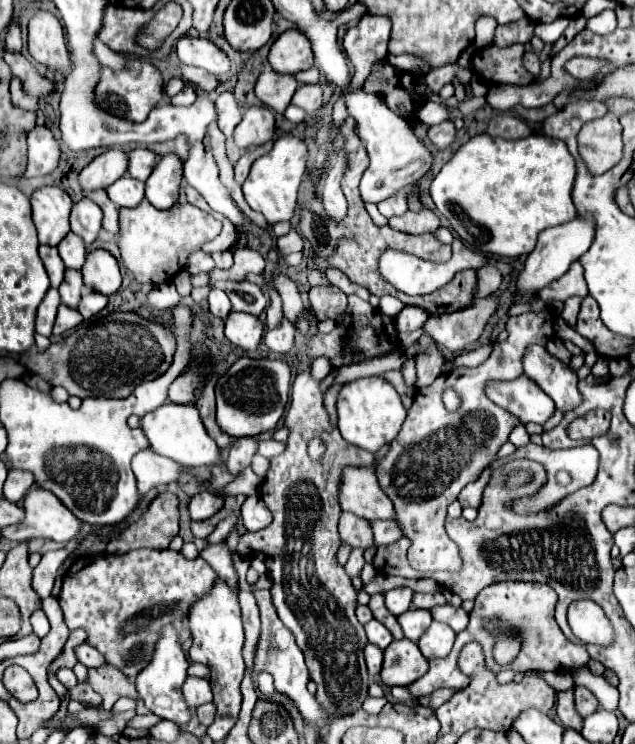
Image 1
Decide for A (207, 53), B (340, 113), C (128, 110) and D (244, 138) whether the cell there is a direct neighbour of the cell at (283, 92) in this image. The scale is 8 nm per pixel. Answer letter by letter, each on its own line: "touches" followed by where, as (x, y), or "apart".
A: apart
B: apart
C: apart
D: touches (268, 107)

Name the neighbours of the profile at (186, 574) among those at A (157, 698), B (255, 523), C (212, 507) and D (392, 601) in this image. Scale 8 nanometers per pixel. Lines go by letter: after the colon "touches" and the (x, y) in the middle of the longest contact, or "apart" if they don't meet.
A: touches (153, 648)
B: apart
C: apart
D: apart

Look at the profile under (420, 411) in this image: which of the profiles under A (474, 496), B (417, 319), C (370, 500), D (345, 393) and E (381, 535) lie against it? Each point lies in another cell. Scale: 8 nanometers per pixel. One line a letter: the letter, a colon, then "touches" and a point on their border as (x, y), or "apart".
A: touches (471, 482)
B: apart
C: touches (381, 487)
D: touches (400, 429)
E: touches (400, 527)

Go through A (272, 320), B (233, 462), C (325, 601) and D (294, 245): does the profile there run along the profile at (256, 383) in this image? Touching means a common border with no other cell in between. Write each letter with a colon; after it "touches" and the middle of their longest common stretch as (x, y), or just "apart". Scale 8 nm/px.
A: apart
B: touches (243, 436)
C: touches (290, 389)
D: apart

